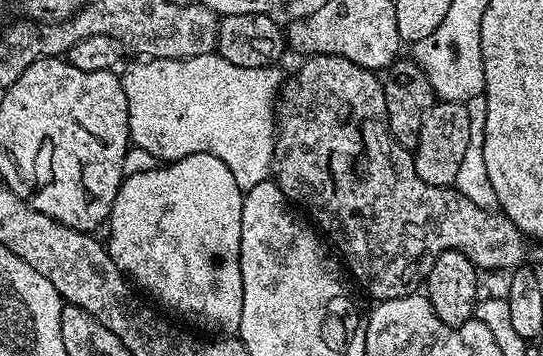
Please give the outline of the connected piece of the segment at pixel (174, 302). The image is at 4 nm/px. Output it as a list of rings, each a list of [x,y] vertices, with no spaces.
[[[208,152],[189,154],[166,166],[155,167],[159,168],[147,168],[132,176],[130,173],[117,190],[109,217],[111,233],[105,236],[107,252],[124,276],[140,289],[143,287],[148,297],[156,296],[177,315],[192,320],[199,328],[208,328],[211,334],[238,333],[243,305],[241,210],[244,189],[237,186],[233,170],[229,170],[221,158]]]

